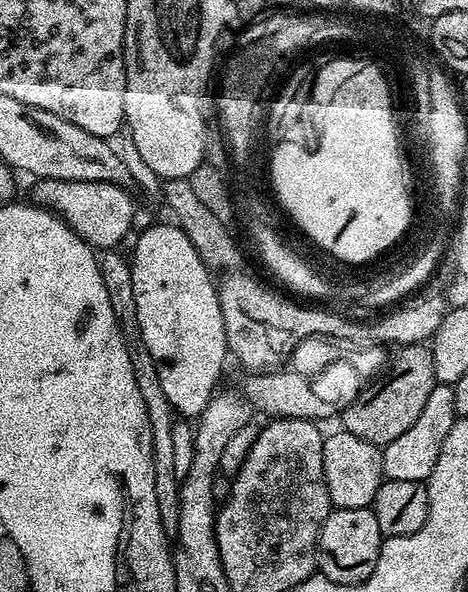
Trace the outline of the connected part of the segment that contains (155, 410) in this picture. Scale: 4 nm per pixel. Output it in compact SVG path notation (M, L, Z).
M116 249L105 250L98 262L106 293L110 296L110 305L113 308L115 320L118 321L119 332L122 333L123 344L126 345L126 353L129 354L130 365L133 366L138 393L145 402L146 415L150 420L152 456L154 457L154 493L157 494L158 513L162 520L163 531L172 539L178 531L178 501L180 500L180 477L174 471L173 425L176 422L176 415L166 399L166 393L162 390L156 362L142 339L141 326L138 323L135 308L131 264Z

